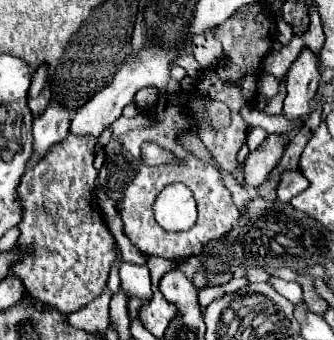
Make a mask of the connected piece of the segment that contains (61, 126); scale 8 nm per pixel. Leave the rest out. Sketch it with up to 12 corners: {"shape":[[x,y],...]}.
{"shape":[[58,104],[34,118],[34,160],[68,136],[70,114]]}

